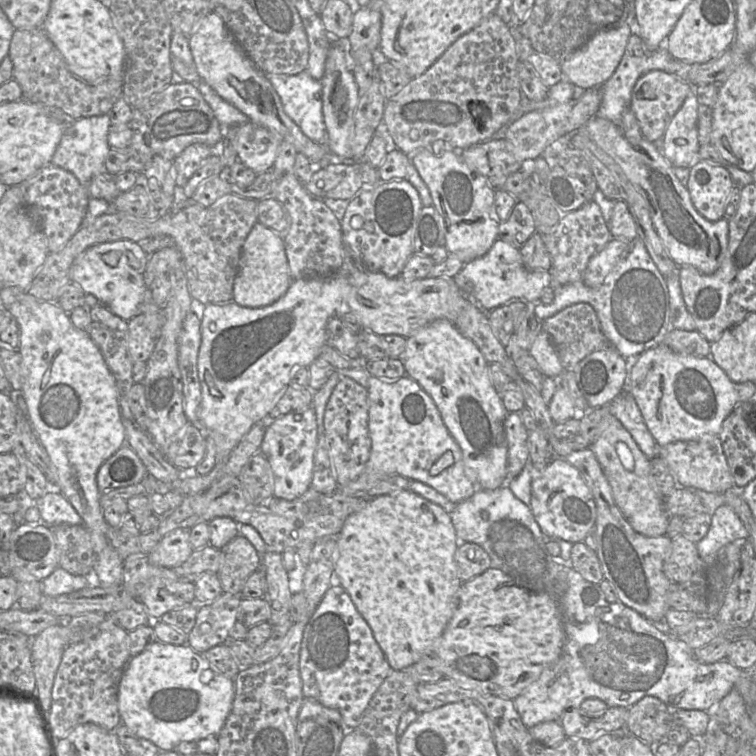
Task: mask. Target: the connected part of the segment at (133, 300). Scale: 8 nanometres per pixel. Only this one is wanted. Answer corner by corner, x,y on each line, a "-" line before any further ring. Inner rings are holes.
130,239
104,242
91,246
80,254
70,268
70,282
77,284
85,294
92,294
99,303
108,308
114,315
128,321
135,315
140,305
147,299
147,287
144,282
144,271
148,256
137,242

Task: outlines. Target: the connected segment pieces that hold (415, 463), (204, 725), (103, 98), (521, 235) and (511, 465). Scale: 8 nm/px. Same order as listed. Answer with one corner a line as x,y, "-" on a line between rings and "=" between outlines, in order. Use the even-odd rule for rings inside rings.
370,375
368,391
370,456
362,473
338,490
348,496
365,495
377,482
393,474
425,483
451,502
470,498
478,487
466,476
461,448
448,432
429,394
408,375
386,380
=
157,640
130,658
118,686
118,710
121,723
137,736
151,741
160,751
173,751
181,742
217,736
231,712
234,692
234,680
218,672
189,645
173,645
=
42,27
16,29
11,39
9,56
13,64
13,78
23,91
22,98
58,108
69,120
109,114
122,96
124,70
120,78
109,78
96,85
84,82
69,70
63,55
=
521,201
514,205
509,218
499,223
498,238
520,249
535,233
536,225
529,208
=
516,412
507,415
504,424
508,446
506,481
511,481
525,466
529,459
529,431

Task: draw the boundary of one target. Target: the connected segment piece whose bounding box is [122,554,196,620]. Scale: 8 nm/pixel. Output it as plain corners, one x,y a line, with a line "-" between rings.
132,554
123,560
122,585
131,596
144,604
151,619
158,620
170,610
196,604
194,582
175,578
169,568
151,564
147,555

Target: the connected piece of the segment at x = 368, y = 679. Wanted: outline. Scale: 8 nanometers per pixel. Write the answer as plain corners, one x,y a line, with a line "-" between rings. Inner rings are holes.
336,581
326,591
306,624
300,648
302,693
340,712
347,729
355,729
391,667
372,630
347,591

